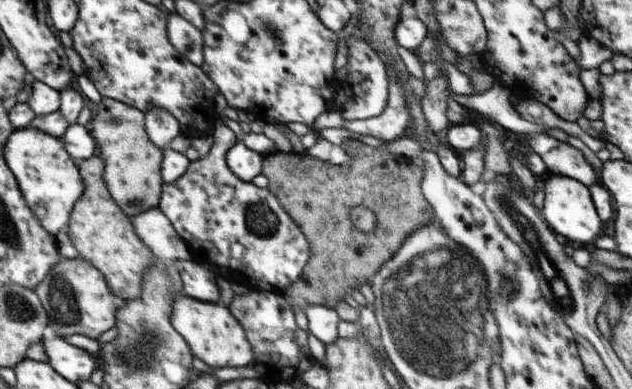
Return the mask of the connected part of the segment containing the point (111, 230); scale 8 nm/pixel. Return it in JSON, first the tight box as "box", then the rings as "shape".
{"box":[65,154,152,301],"shape":[[[96,154],[91,158],[88,158],[83,164],[78,163],[79,172],[81,172],[81,178],[83,178],[83,184],[85,184],[85,192],[81,194],[81,198],[75,202],[75,208],[71,210],[71,216],[69,217],[69,226],[65,230],[75,250],[79,253],[85,261],[91,262],[95,268],[101,268],[101,275],[104,276],[105,281],[109,282],[109,286],[112,288],[113,295],[117,301],[132,300],[138,298],[142,292],[142,281],[145,270],[152,266],[152,255],[149,248],[141,242],[141,238],[135,234],[135,228],[133,228],[133,217],[125,214],[121,208],[117,208],[115,200],[112,198],[112,194],[108,190],[108,186],[105,186],[103,182],[103,176],[105,170],[105,162],[101,157]]]}

